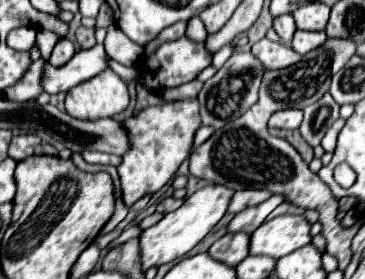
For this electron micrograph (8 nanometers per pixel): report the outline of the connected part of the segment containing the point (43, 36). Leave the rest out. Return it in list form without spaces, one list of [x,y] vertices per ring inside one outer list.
[[[38,31],[36,45],[40,47],[40,51],[42,51],[42,57],[44,57],[44,59],[50,59],[54,45],[56,45],[56,41],[58,41],[58,39],[60,39],[60,37],[58,37],[56,33],[52,33],[52,31]]]

